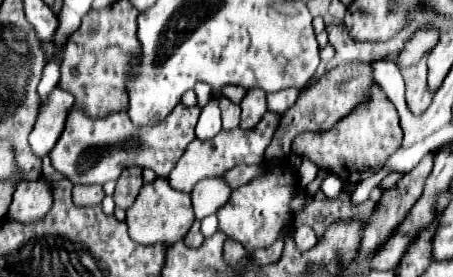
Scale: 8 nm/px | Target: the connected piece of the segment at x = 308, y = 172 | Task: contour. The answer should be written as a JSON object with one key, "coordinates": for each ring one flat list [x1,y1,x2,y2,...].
{"coordinates":[[303,158,301,166,299,166,299,184,301,186,307,186,309,182,313,182,317,176,317,164,313,164,311,160]]}

